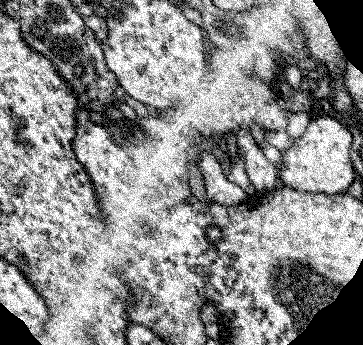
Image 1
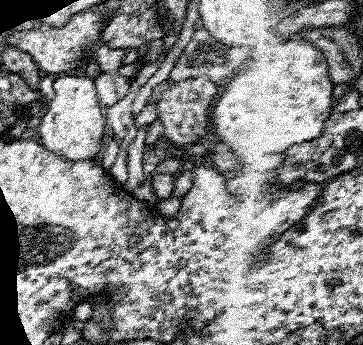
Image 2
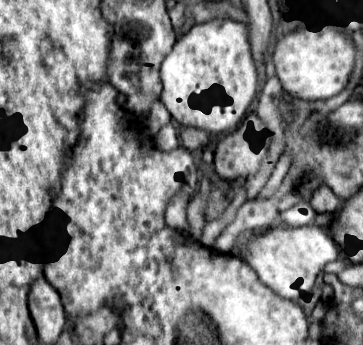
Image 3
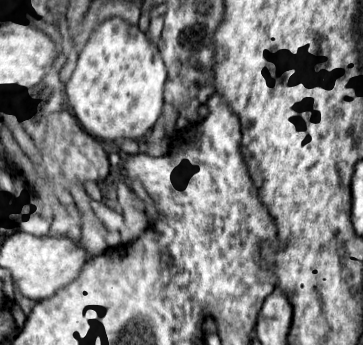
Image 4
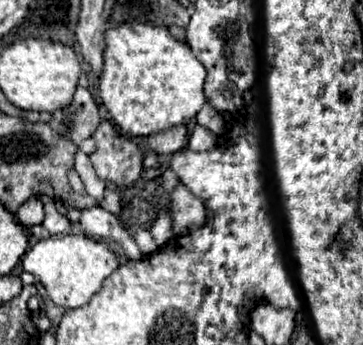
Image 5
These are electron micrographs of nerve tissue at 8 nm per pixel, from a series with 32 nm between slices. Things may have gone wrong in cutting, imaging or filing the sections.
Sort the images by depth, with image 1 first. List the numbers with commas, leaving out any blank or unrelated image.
1, 4, 2, 3, 5

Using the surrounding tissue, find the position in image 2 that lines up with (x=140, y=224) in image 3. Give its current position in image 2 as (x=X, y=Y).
(x=175, y=243)

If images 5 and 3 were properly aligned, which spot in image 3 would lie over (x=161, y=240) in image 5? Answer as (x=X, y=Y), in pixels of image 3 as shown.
(x=197, y=235)

